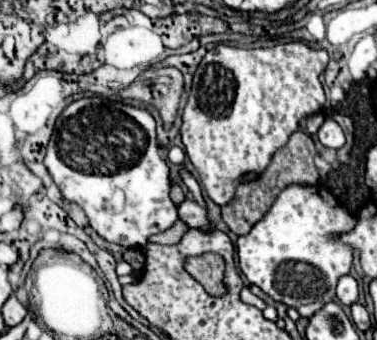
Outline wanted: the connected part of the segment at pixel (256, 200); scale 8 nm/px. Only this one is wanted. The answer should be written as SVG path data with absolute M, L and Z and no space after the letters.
M297 131L289 137L289 141L271 157L271 163L267 165L267 169L261 173L261 177L257 177L255 181L249 183L241 183L237 187L235 197L221 207L221 217L227 223L227 227L235 233L235 235L245 235L273 205L275 197L291 183L301 183L301 185L315 185L319 183L319 173L317 167L313 163L313 157L317 155L317 149L313 145L313 139L309 133L305 131Z

